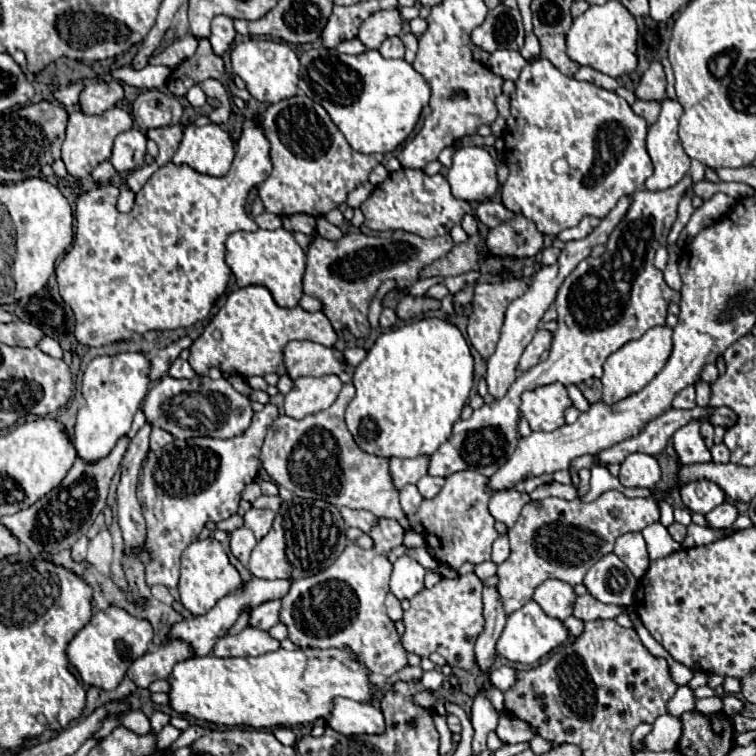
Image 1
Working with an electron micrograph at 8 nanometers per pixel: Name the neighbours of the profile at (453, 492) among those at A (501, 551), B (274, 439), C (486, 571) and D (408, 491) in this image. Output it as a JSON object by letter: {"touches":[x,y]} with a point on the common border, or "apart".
{"A":{"touches":[492,546]},"B":{"touches":[408,520]},"C":{"touches":[482,562]},"D":{"touches":[417,508]}}

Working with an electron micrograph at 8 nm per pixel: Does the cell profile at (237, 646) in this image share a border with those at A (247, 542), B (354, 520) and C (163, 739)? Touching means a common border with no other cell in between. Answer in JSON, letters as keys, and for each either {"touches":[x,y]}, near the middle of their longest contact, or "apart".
{"A":"apart","B":"apart","C":"apart"}

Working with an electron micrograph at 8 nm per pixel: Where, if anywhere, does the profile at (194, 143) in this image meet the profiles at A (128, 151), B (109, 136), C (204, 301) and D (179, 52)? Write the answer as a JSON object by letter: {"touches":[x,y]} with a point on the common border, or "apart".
{"A":"apart","B":"apart","C":{"touches":[203,172]},"D":"apart"}

